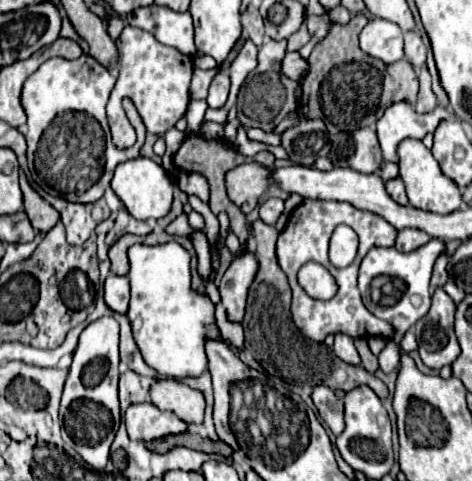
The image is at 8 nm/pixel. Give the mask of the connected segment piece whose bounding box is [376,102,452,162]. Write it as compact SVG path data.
M408 102L392 104L376 124L376 134L384 152L384 160L398 162L396 148L404 138L422 140L426 134L432 134L442 120L448 118L452 118L452 112L444 106L436 106L436 110L428 114L418 114Z

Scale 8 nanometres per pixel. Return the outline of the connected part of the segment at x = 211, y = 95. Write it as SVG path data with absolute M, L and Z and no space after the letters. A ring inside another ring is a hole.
M220 72L212 84L210 84L210 92L208 92L208 106L210 108L222 108L226 98L228 98L228 90L230 90L230 78L226 72Z

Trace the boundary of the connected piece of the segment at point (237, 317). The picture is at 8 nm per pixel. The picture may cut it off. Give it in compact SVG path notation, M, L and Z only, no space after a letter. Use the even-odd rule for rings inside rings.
M240 252L222 276L220 282L220 294L222 294L222 306L226 308L226 316L230 322L242 322L244 318L244 306L248 296L248 286L252 284L258 270L256 256L252 252Z

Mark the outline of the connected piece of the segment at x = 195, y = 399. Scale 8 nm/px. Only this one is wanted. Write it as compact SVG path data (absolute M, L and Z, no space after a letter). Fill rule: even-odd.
M174 378L156 380L150 388L150 400L160 410L170 410L190 426L198 426L204 420L204 392L186 386Z

